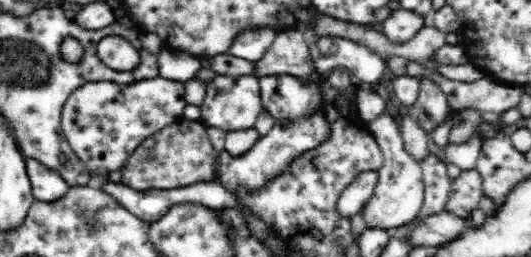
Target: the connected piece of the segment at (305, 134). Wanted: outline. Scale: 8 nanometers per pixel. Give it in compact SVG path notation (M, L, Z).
M322 112L314 113L307 119L301 121L284 121L273 125L273 128L245 154L241 156L231 156L227 150L218 154L218 181L233 193L237 188L246 188L247 192L261 190L267 180L273 180L281 172L287 170L287 166L309 150L318 148L321 144L327 142L331 136L331 127L324 118Z

